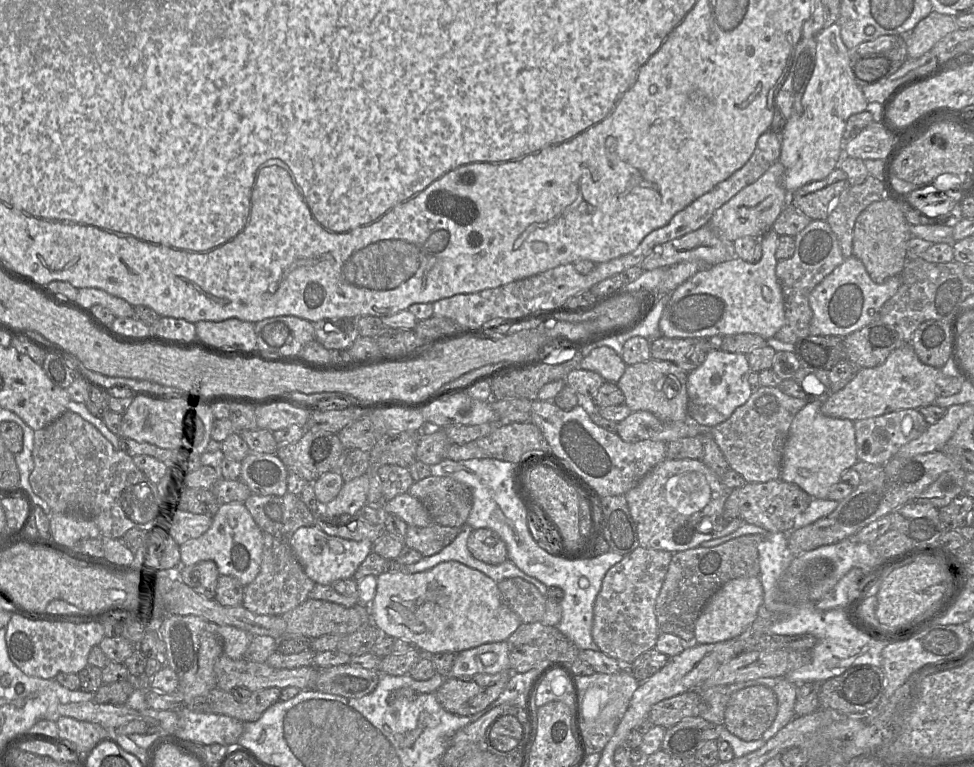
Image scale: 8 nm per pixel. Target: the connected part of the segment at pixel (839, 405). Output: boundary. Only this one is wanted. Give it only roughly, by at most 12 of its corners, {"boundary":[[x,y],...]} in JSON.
{"boundary":[[910,343],[824,393],[822,414],[857,420],[929,406],[943,370]]}

